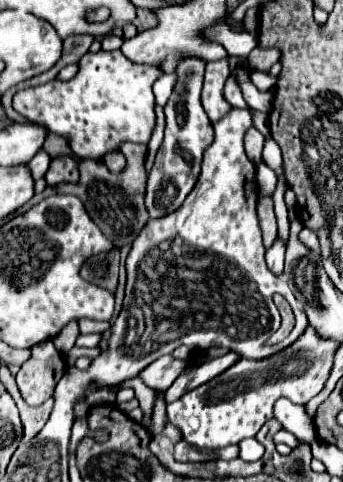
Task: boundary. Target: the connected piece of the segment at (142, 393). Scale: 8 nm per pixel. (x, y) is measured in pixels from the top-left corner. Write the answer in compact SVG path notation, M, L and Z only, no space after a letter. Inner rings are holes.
M138 377L124 381L118 389L124 389L124 387L132 387L132 389L136 391L136 399L140 401L140 407L144 409L144 413L148 413L148 419L144 419L144 421L142 421L142 425L144 425L144 427L148 427L150 413L152 413L152 403L154 403L154 391L152 391L152 389L148 389L148 387L146 387Z

